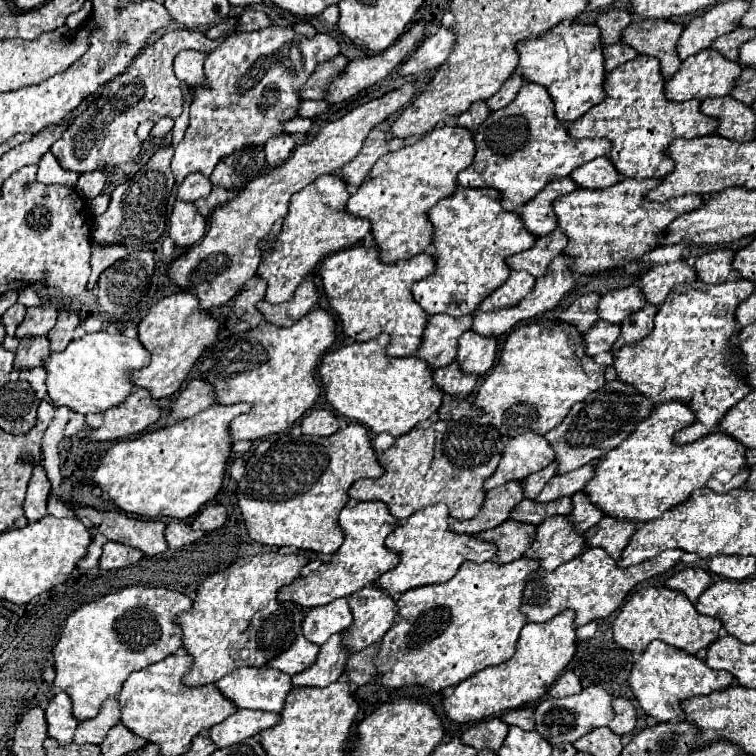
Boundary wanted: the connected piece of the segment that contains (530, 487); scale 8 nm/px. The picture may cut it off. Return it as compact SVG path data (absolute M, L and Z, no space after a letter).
M549 464L547 468L539 470L537 474L527 476L523 480L523 494L525 494L525 498L529 498L529 500L537 498L537 494L543 490L543 486L547 484L547 480L555 476L555 470L557 470L557 464Z

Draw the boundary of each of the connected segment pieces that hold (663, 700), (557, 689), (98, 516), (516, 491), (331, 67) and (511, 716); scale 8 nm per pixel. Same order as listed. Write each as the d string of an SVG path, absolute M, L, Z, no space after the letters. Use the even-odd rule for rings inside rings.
M653 640L643 652L643 656L633 664L627 682L629 682L629 688L633 690L637 704L645 714L657 718L659 722L671 722L683 716L681 700L691 696L707 696L715 690L725 690L731 686L733 676L725 670L721 672L711 670L705 666L703 660L689 656L687 652L673 648L665 642Z
M565 672L557 678L557 682L553 682L553 686L549 688L549 696L553 698L565 698L571 694L577 694L581 690L581 682L573 672Z
M73 508L77 516L87 516L91 524L107 538L131 548L141 550L145 556L155 556L167 550L163 536L165 524L157 520L139 520L123 512L97 512L93 508Z
M507 482L505 486L493 488L485 494L485 502L481 506L479 516L471 520L455 520L451 528L455 534L479 534L483 530L491 530L507 520L509 512L523 500L521 482Z
M339 54L329 62L317 66L317 70L307 78L305 86L301 88L301 100L321 100L325 96L325 86L333 76L337 76L347 66L347 58Z
M523 706L523 708L515 708L515 710L509 710L501 716L501 722L509 724L509 726L519 726L521 730L535 730L535 724L533 724L533 708L529 706Z

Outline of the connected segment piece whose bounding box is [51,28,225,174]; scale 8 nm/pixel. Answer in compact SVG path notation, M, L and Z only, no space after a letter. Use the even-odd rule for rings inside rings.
M171 30L165 32L157 42L143 48L141 54L129 64L125 74L113 78L101 86L97 98L81 112L61 134L61 138L51 146L53 156L65 170L73 172L91 172L107 168L113 164L123 164L135 160L142 147L136 135L139 122L153 120L157 122L163 116L177 118L183 110L183 90L181 82L173 74L173 58L181 50L197 50L211 53L225 40L209 40L204 33L197 30Z

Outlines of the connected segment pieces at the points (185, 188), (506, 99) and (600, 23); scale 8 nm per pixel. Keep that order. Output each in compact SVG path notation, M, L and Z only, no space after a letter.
M189 174L185 178L185 182L179 184L179 192L177 198L185 200L185 202L195 202L197 198L205 198L211 192L211 180L205 178L203 174Z
M513 74L513 76L511 76L511 78L501 86L501 90L499 90L493 98L487 100L489 110L495 112L495 110L505 108L505 106L507 106L507 104L517 96L517 92L519 92L521 86L523 86L523 78L521 78L519 74Z
M607 10L595 20L595 24L601 30L601 42L613 44L619 42L621 30L631 24L631 16L625 10Z

